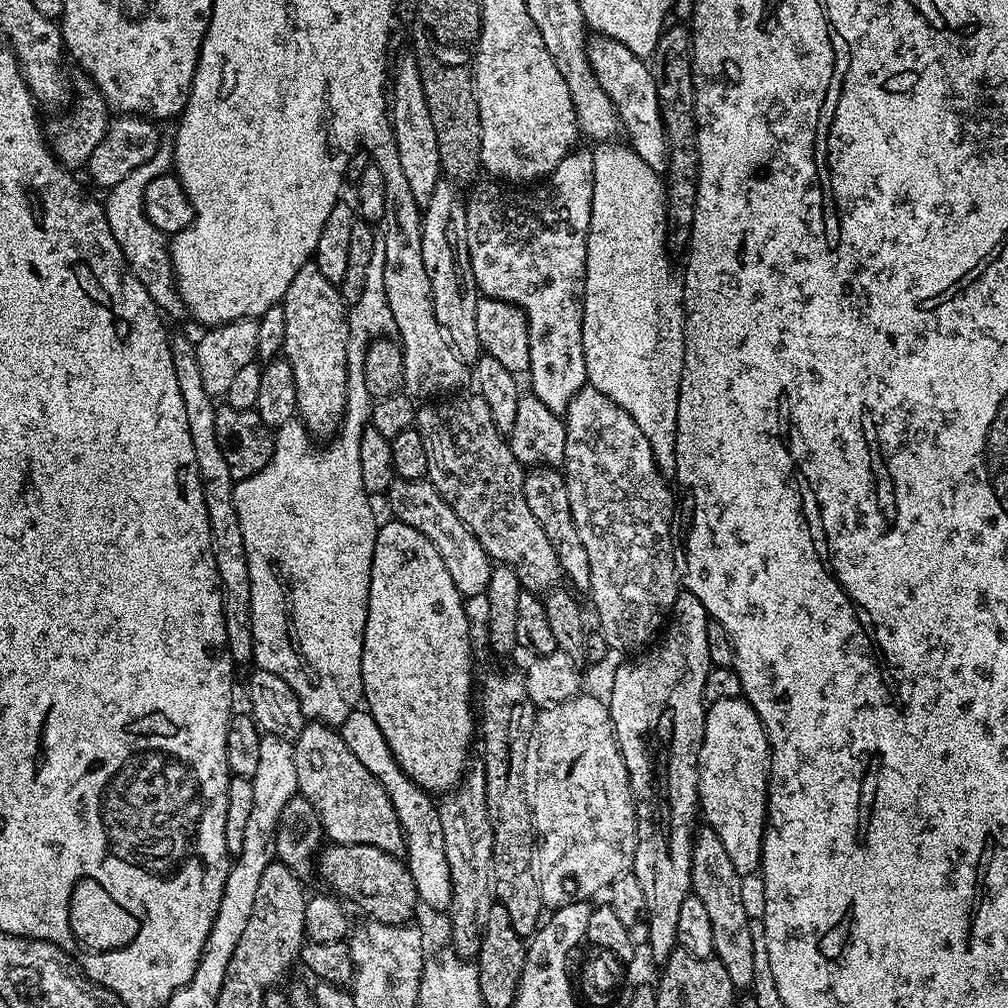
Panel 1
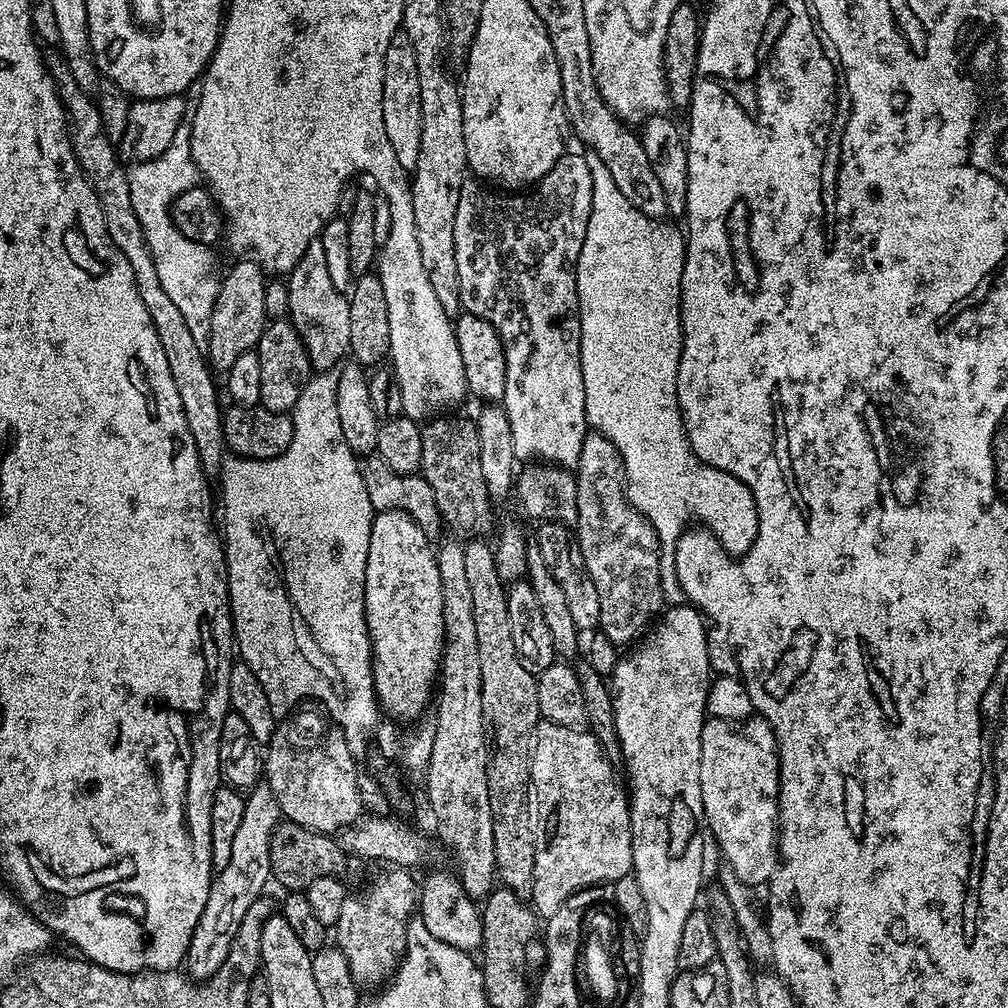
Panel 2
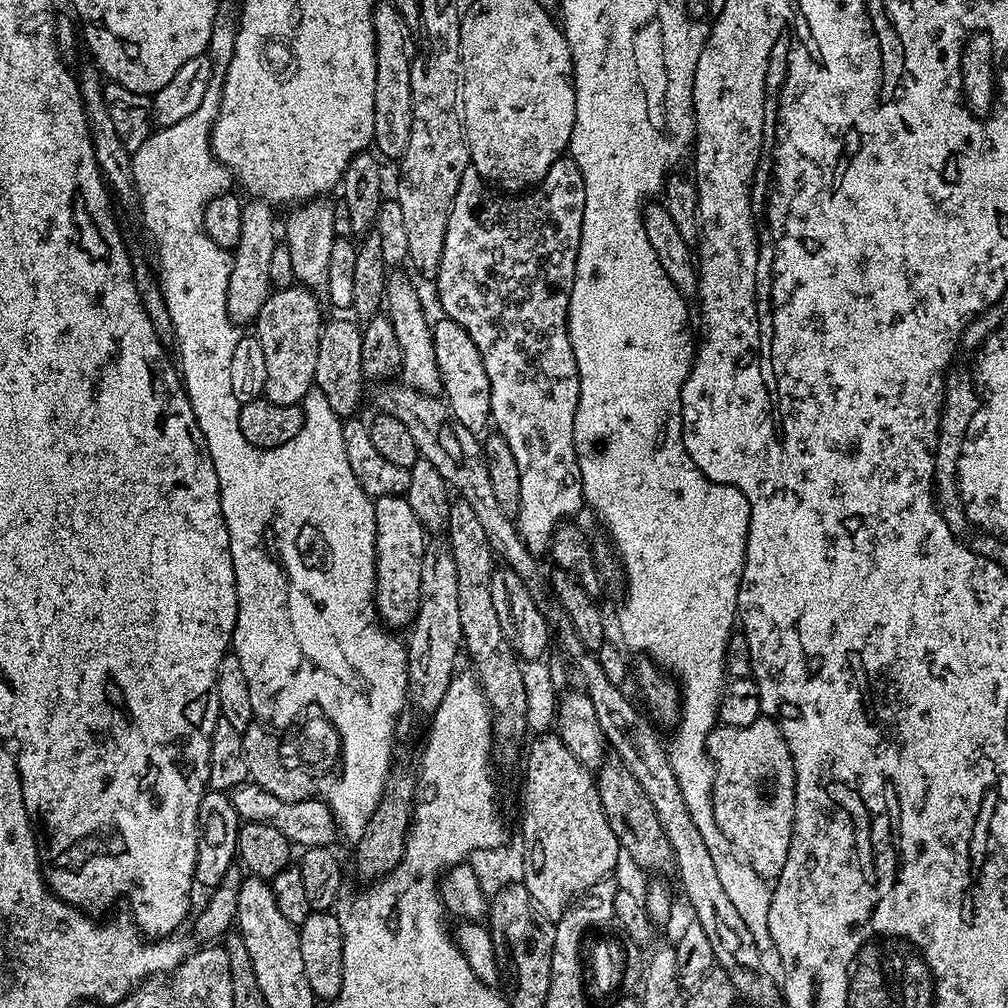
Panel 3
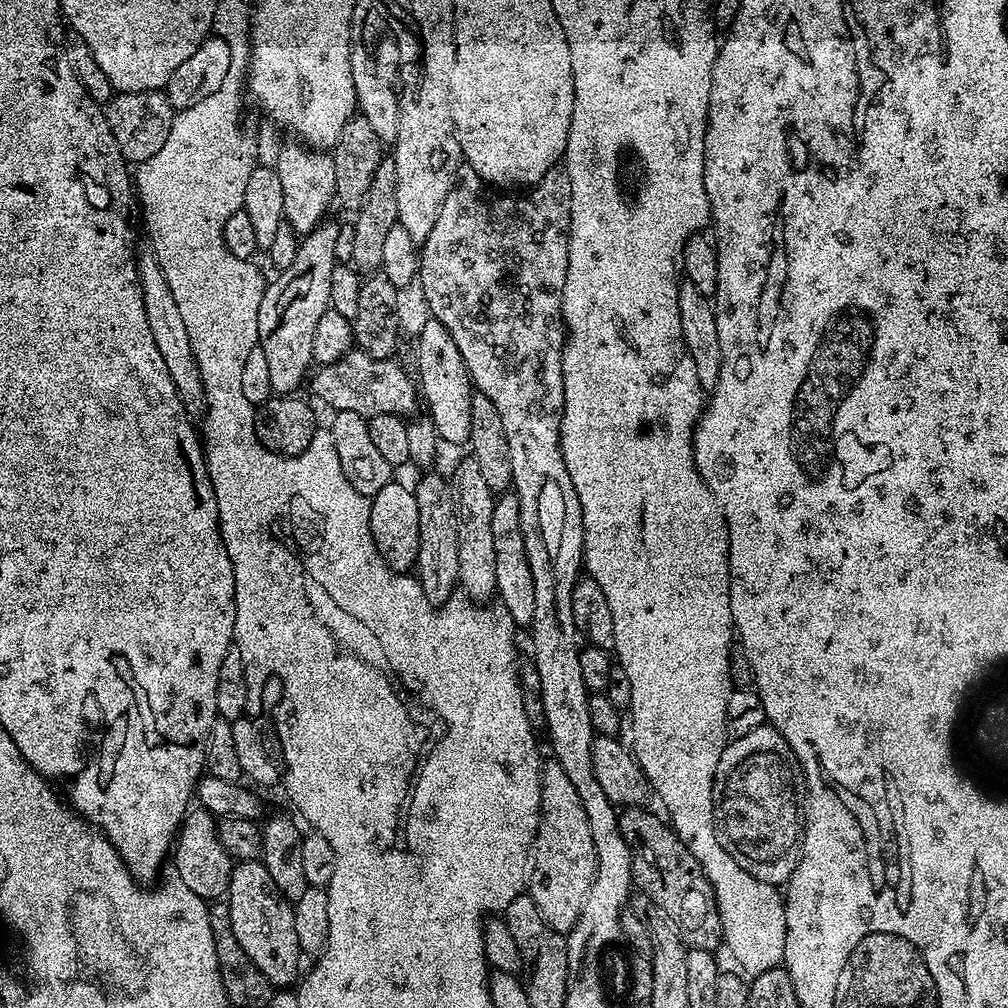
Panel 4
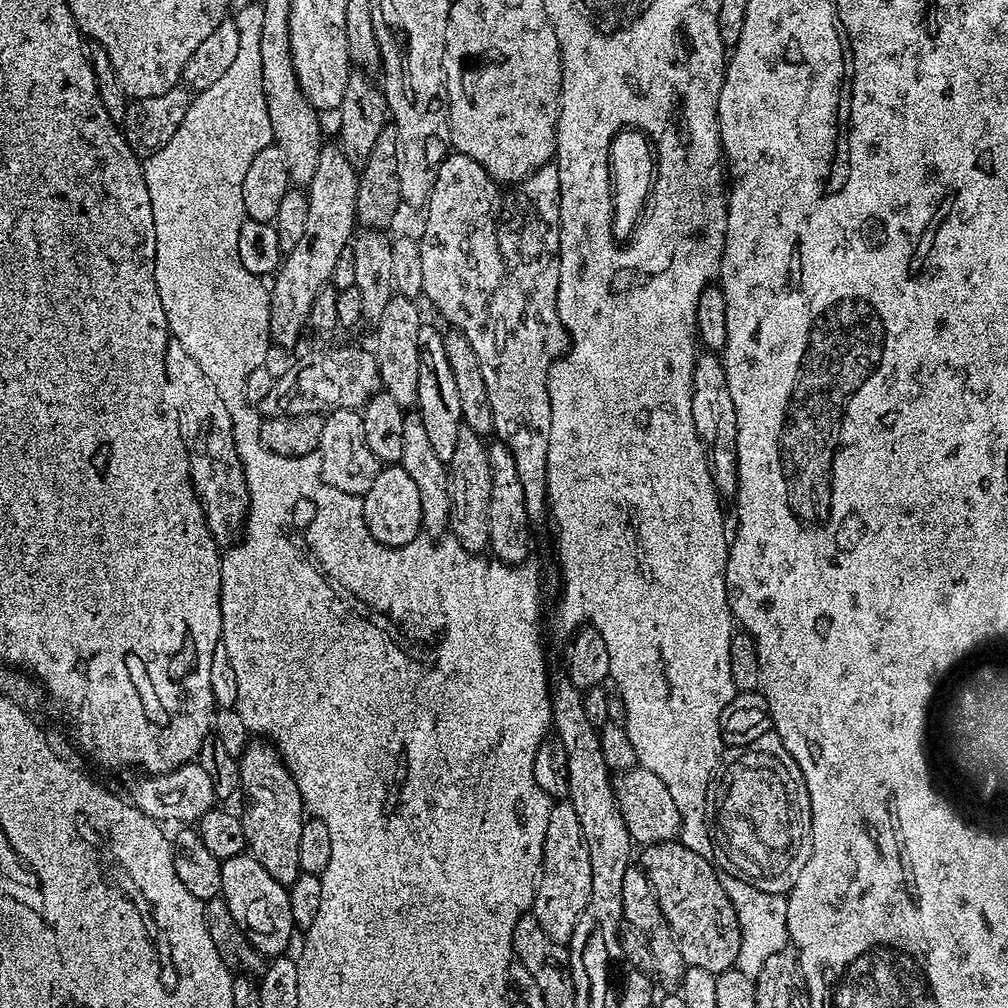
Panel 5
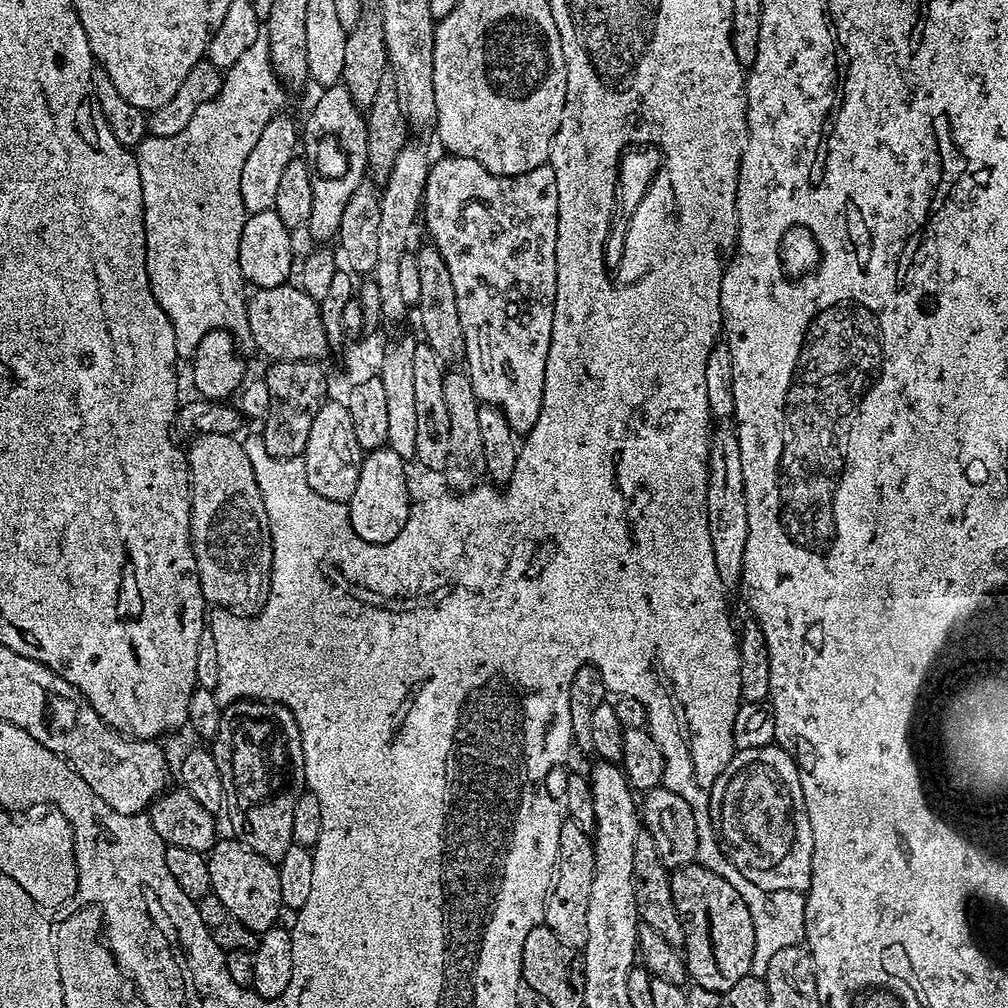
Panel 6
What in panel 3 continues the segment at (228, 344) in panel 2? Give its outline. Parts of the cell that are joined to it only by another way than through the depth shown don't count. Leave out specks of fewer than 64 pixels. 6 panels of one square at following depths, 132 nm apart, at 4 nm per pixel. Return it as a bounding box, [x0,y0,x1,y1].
[226,199,278,325]

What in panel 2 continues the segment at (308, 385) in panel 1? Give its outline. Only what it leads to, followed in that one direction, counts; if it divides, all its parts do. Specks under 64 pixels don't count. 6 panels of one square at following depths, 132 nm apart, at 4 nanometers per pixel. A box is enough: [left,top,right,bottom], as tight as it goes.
[286,238,350,369]

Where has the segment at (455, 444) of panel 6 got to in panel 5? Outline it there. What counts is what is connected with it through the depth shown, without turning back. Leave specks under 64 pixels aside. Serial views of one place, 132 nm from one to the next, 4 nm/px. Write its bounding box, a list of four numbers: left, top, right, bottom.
[446,427,490,554]

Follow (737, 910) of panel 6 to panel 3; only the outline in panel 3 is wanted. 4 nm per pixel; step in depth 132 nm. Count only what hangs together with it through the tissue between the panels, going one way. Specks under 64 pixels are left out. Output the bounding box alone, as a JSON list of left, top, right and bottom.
[594,754,674,872]

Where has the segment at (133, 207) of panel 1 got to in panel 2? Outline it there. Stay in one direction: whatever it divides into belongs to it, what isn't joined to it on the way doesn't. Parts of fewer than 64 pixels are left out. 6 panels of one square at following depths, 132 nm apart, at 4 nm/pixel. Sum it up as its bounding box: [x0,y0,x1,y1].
[127,103,220,346]

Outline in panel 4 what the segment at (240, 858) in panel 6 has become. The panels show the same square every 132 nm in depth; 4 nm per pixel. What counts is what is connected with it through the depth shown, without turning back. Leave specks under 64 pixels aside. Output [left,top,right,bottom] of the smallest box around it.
[226,859,302,989]

